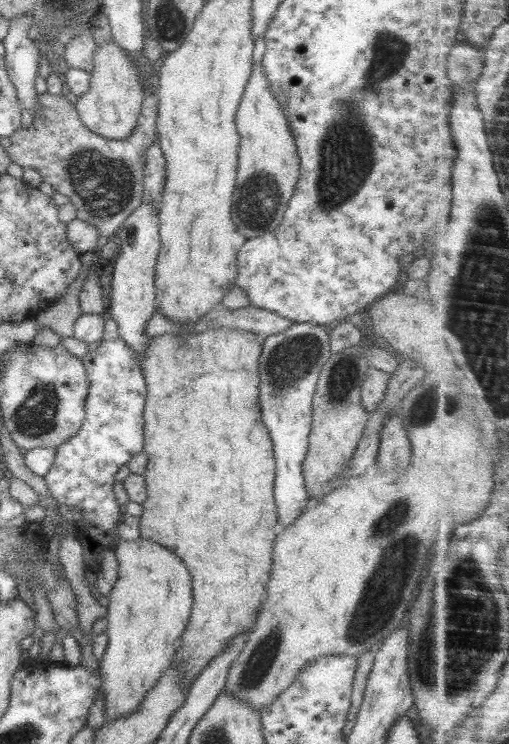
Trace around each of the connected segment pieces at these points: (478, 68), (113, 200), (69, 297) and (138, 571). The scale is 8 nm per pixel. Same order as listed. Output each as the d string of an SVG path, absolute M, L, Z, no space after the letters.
M465 42L456 46L450 55L450 76L456 85L469 87L476 84L485 71L487 53Z
M48 92L38 95L37 114L29 129L18 129L10 135L7 153L11 162L16 162L23 169L33 168L42 180L48 182L55 191L66 195L75 206L78 219L93 224L99 230L103 242L114 237L115 231L143 202L145 190L144 167L148 147L157 140L156 117L158 116L157 94L151 92L142 103L140 116L134 130L125 139L110 140L92 132L81 121L75 105L64 95Z
M94 252L84 253L81 256L82 270L77 280L66 289L66 292L54 302L50 307L41 311L35 318L34 322L37 324L37 330L50 329L62 338L72 336L74 323L82 316L80 309L79 294L82 289L88 271L92 267L92 263L96 262Z
M143 536L136 540L120 539L114 546L118 563L117 581L109 594L109 604L106 608L108 620L105 633L109 638L106 652L99 661L103 682L102 693L105 696L106 720L114 722L123 716L137 711L143 698L166 672L175 658L178 642L187 627L192 606L192 576L184 566L179 556L161 546L161 544L145 539Z

